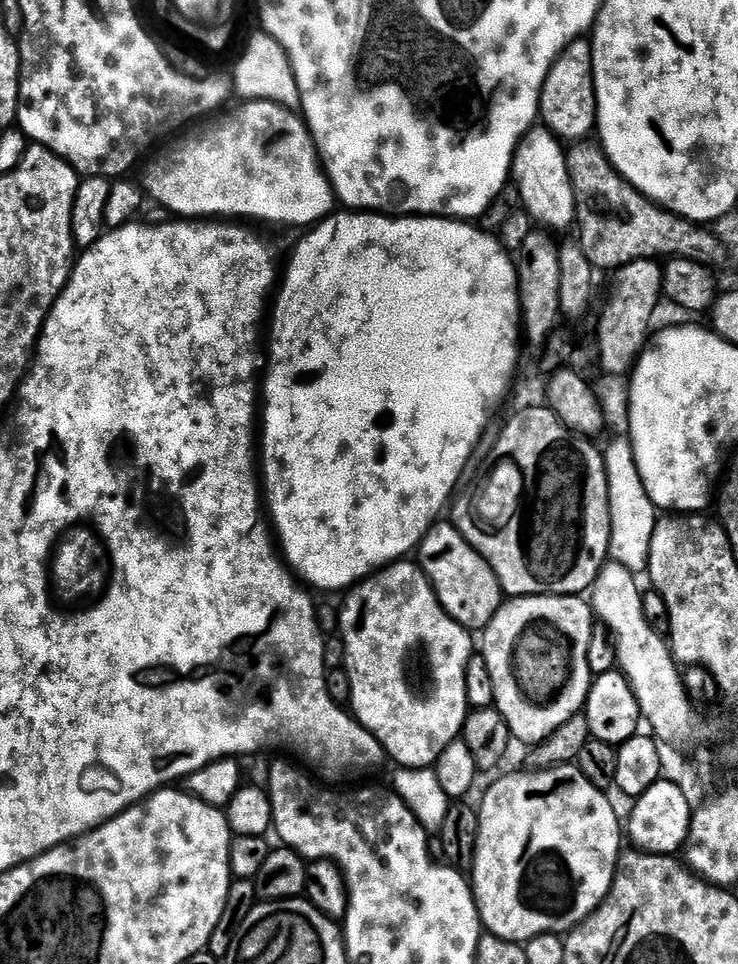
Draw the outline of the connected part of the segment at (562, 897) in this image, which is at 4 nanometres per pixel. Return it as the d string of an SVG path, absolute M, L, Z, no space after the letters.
M575 763L559 764L556 768L527 770L528 772L512 772L501 780L496 780L488 788L484 801L478 804L480 813L480 829L476 853L470 869L472 894L480 911L481 925L491 935L508 940L512 944L524 946L529 940L544 933L567 934L577 928L582 921L608 896L616 877L616 866L620 863L622 847L620 848L620 832L622 836L622 820L616 817L616 808L604 797L605 793L595 784L585 778L584 771Z

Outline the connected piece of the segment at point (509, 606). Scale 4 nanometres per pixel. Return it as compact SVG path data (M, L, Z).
M517 596L501 603L494 618L483 629L484 664L492 679L496 695L494 707L509 724L517 741L527 746L541 744L570 718L581 715L588 703L594 673L588 661L588 651L594 631L594 609L587 599L574 596Z

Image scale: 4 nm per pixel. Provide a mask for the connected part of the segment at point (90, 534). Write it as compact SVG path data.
M72 520L72 524L56 528L56 533L52 544L48 544L48 556L44 556L44 596L48 596L48 608L52 608L56 616L84 616L84 612L96 612L96 608L108 600L112 584L116 584L116 556L112 556L108 536L100 532L96 520Z

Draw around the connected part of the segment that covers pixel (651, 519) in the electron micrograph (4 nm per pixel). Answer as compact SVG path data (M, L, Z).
M620 434L607 447L605 446L603 454L604 465L608 471L608 501L612 519L612 537L608 551L615 563L626 566L626 570L630 570L633 574L647 573L650 544L654 538L658 509L650 494L646 492L646 486L638 474L632 441Z

